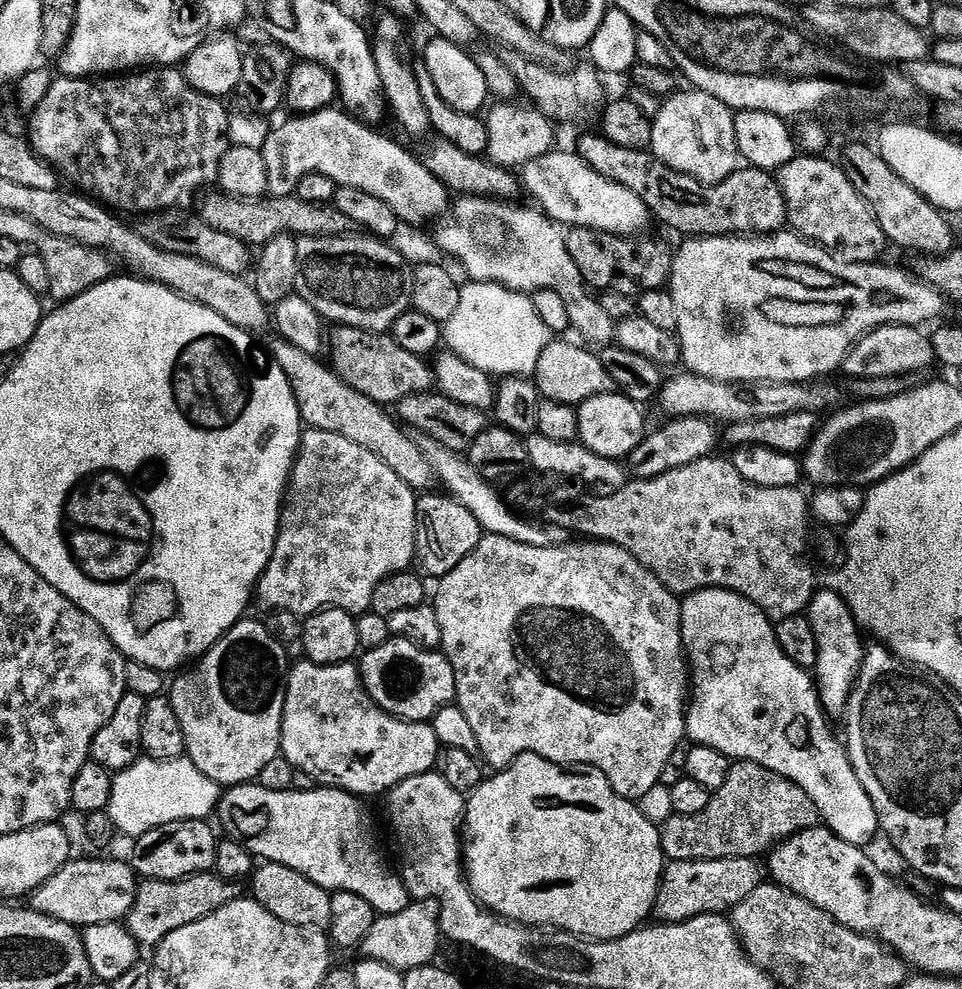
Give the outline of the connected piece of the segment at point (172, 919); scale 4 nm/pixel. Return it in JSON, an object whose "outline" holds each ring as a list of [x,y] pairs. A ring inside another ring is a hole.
{"outline":[[[199,872],[197,876],[188,876],[185,880],[144,880],[126,917],[128,933],[141,946],[160,944],[174,930],[190,926],[190,922],[198,922],[228,904],[228,888],[229,881],[212,872]]]}

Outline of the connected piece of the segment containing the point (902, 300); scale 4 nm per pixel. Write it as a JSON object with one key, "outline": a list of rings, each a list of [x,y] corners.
{"outline":[[[785,230],[775,234],[733,234],[731,236],[702,236],[688,238],[685,244],[675,249],[670,277],[670,291],[678,314],[678,333],[682,352],[682,364],[687,371],[702,378],[714,378],[727,384],[738,384],[746,380],[769,380],[770,382],[816,382],[828,378],[832,371],[839,369],[848,357],[848,351],[868,332],[882,327],[883,324],[910,324],[924,326],[927,320],[936,320],[944,312],[945,297],[937,288],[931,288],[923,280],[914,278],[911,271],[903,272],[900,268],[887,268],[884,262],[871,264],[853,264],[833,254],[827,248],[804,239],[803,236]]]}

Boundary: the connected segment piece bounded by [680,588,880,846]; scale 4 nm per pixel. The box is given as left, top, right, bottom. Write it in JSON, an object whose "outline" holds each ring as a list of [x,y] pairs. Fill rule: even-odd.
{"outline":[[[704,588],[700,592],[693,592],[683,597],[680,606],[680,629],[682,630],[684,650],[690,669],[690,703],[686,708],[687,739],[692,740],[693,745],[710,746],[714,750],[726,754],[729,760],[733,762],[749,760],[758,766],[766,766],[766,770],[774,770],[774,774],[782,774],[782,778],[802,786],[802,790],[806,790],[806,794],[810,794],[814,806],[820,811],[821,821],[835,836],[851,844],[868,846],[868,843],[880,832],[880,823],[878,822],[878,814],[874,810],[874,802],[870,802],[862,782],[858,782],[858,774],[854,774],[854,766],[848,757],[847,747],[842,743],[841,737],[839,740],[832,733],[832,728],[828,725],[830,717],[825,712],[824,707],[820,705],[820,693],[816,691],[815,679],[810,675],[809,669],[800,668],[794,662],[790,662],[790,658],[786,658],[782,646],[778,646],[776,630],[773,621],[768,619],[768,615],[757,604],[751,604],[746,597],[732,592],[729,588]]]}

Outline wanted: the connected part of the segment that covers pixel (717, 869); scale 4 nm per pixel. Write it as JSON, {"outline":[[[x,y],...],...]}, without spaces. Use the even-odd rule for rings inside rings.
{"outline":[[[750,856],[717,860],[674,860],[665,867],[664,877],[660,880],[655,911],[661,924],[681,924],[695,916],[728,914],[738,906],[738,902],[742,902],[742,898],[750,898],[750,894],[754,894],[754,890],[758,890],[758,886],[762,886],[765,882],[765,865],[759,859]]]}

